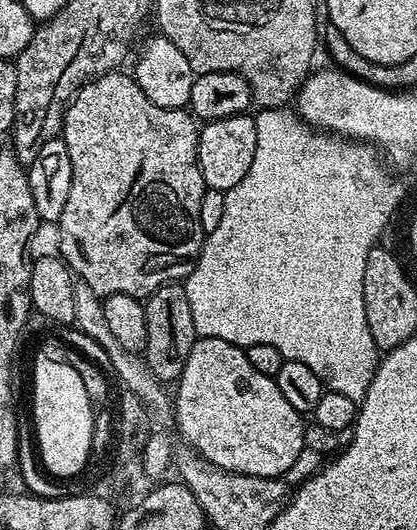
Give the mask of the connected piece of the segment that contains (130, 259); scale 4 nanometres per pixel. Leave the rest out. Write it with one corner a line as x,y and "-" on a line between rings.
113,70
95,76
87,84
83,84
76,95
68,101
68,107
64,110
64,127
62,138
66,142
66,151
70,153
70,170
72,181
70,182
70,196
66,198
66,208
62,210
62,218
58,222
60,228
59,255
73,273
85,284
94,290
96,295
103,298
114,294
130,294
137,298
147,298
156,292
163,284
183,281
192,272
197,258
200,256
200,245
204,243
205,232
200,228
198,210
204,193
204,179
202,170
198,166
198,142
200,134
197,121
191,112
183,108
163,108
154,106
142,94
142,90
136,84
131,75
124,70

